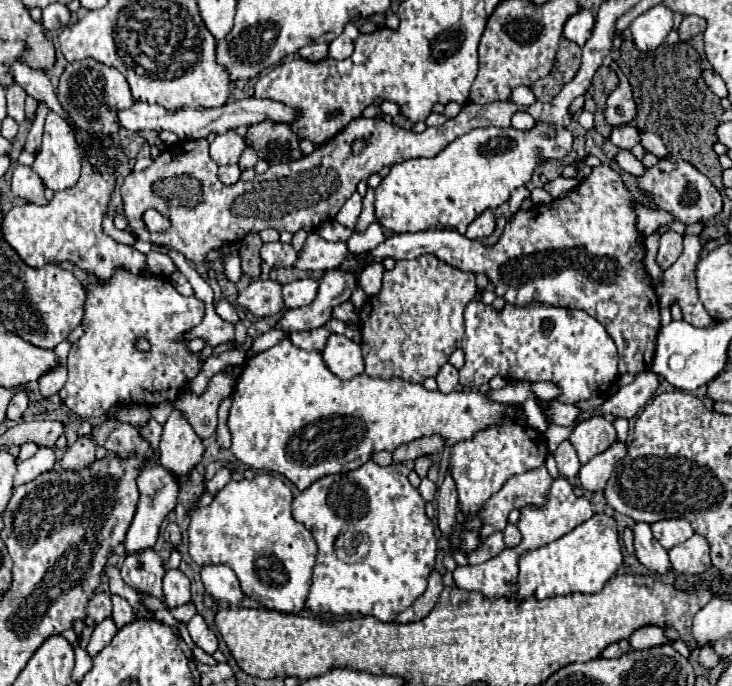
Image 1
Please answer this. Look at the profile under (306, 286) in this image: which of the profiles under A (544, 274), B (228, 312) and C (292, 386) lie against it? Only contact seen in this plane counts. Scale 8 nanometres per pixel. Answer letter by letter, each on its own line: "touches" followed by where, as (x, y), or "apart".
A: touches (310, 302)
B: apart
C: apart

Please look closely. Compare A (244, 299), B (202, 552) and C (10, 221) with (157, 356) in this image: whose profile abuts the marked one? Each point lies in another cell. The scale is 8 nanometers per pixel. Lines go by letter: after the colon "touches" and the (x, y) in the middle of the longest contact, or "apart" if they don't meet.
A: apart
B: apart
C: touches (126, 269)

